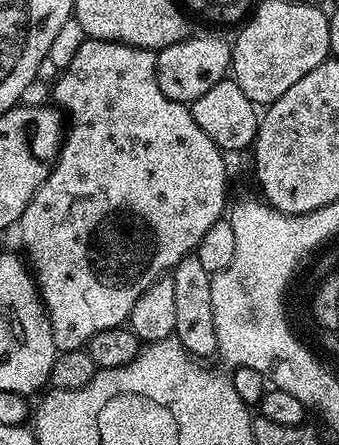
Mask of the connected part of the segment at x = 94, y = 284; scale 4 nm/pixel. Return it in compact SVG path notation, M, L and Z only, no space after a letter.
M84 39L81 42L76 54L69 59L64 74L56 81L55 104L70 118L71 128L67 130L64 143L60 146L60 156L56 158L50 175L44 181L44 185L38 187L18 222L18 230L20 229L21 235L24 236L23 252L26 254L27 264L32 270L32 276L36 278L37 287L40 288L44 310L48 313L54 331L54 343L62 353L85 348L88 340L100 331L121 328L129 320L139 297L152 284L175 269L182 258L195 254L206 231L210 231L210 227L214 227L214 223L225 216L226 206L229 204L228 165L224 162L225 154L212 142L210 135L206 135L206 131L202 131L202 127L194 123L192 110L185 102L162 95L162 87L158 87L156 82L156 53L151 49L120 45L117 41Z

